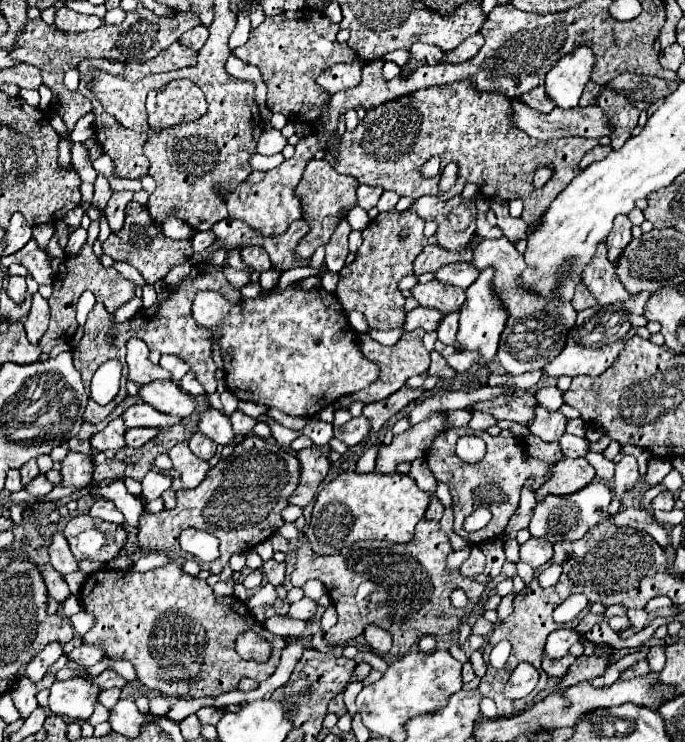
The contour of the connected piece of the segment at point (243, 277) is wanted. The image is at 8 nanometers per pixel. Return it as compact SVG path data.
M230 266L224 268L224 275L227 280L237 289L241 289L249 282L250 272L236 270Z

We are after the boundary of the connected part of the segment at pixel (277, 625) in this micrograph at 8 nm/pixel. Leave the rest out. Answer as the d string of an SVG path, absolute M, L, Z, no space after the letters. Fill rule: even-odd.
M270 617L264 621L264 627L274 633L274 635L280 635L280 637L302 637L304 631L306 631L306 623L304 621L294 621L290 617Z

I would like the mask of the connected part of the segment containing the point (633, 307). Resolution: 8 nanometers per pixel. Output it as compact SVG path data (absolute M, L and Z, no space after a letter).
M602 243L602 247L598 247L598 255L592 259L590 267L586 267L586 271L582 273L582 283L596 297L598 305L620 305L626 311L636 313L636 315L644 313L644 305L650 299L648 293L630 295L622 287L622 283L614 271L614 265L606 257L604 243Z

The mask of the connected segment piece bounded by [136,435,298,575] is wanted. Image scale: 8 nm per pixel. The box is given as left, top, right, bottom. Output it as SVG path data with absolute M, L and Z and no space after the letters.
M246 435L242 443L236 445L234 453L220 459L204 481L196 489L180 489L174 509L164 509L160 513L142 511L138 521L138 547L150 551L177 551L187 560L194 557L182 551L178 535L182 529L196 527L212 533L220 541L220 557L212 563L200 563L212 575L222 573L228 559L236 553L246 553L258 543L270 539L282 525L282 509L288 505L294 489L298 485L298 459L290 449L278 443L264 441L256 435Z

